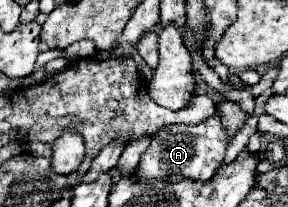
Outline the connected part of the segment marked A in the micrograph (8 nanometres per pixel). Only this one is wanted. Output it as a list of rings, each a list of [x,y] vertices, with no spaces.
[[[216,111],[202,123],[196,125],[168,125],[168,129],[160,129],[150,147],[144,151],[138,175],[142,181],[146,179],[164,179],[164,181],[180,181],[180,179],[196,179],[208,181],[216,169],[222,165],[228,147],[228,131],[222,125],[222,117]]]

